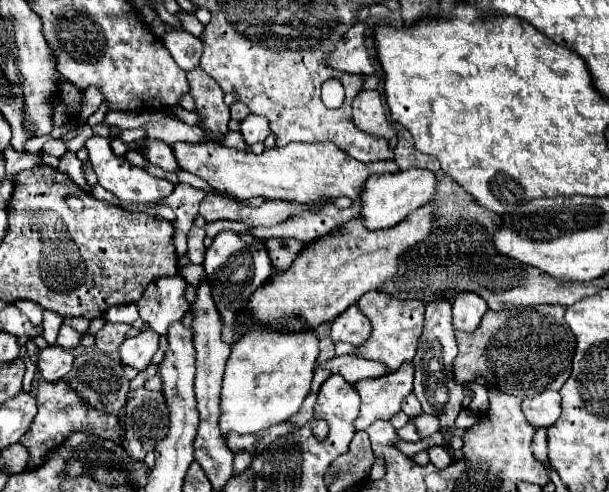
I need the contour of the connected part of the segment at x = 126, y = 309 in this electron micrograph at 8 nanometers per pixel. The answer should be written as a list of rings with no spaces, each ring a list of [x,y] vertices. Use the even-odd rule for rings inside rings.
[[[134,303],[117,305],[111,307],[107,313],[105,313],[105,319],[112,323],[129,323],[134,322],[139,314],[137,307]]]

